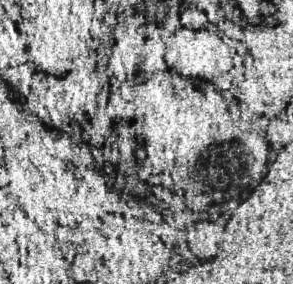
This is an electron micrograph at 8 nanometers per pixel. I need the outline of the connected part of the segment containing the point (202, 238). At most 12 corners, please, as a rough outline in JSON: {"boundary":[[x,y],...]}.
{"boundary":[[212,220],[186,228],[194,258],[212,260],[222,244],[224,228]]}

